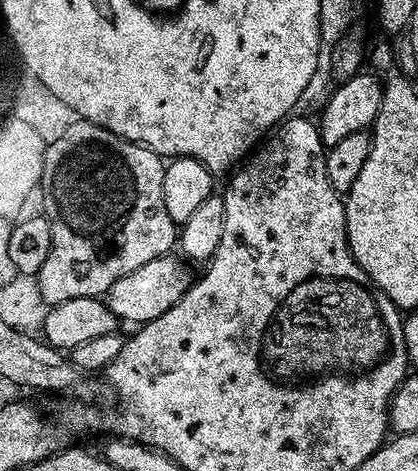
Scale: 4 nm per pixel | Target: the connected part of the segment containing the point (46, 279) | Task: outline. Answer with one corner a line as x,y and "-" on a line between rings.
75,119
60,139
46,146
46,169
54,169
54,201
58,204
58,218
52,221
52,251
48,251
48,259
44,259
44,267
36,275
40,292
48,306
59,305
68,299
80,299
81,297
102,297
110,292
113,285
121,277
144,267
144,263
152,263
152,259
165,257
175,248
180,233
176,228
176,222
172,215
168,215
168,207
164,207
164,161
158,154
147,149
145,145
137,145
134,141
126,141
116,136
112,131
100,127
91,121

